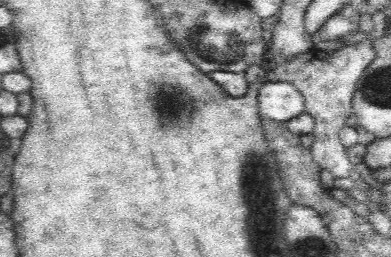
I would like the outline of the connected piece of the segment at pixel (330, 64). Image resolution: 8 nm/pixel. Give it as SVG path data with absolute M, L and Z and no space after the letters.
M366 38L360 43L346 45L334 52L331 56L315 48L301 54L288 56L283 64L273 66L273 74L277 76L277 81L290 82L303 95L305 99L304 111L314 118L314 127L311 134L314 141L310 145L312 159L321 169L328 170L334 178L349 178L355 170L353 163L349 161L346 146L341 142L340 132L347 125L347 118L352 112L352 98L356 84L359 82L365 69L375 58L375 49Z

